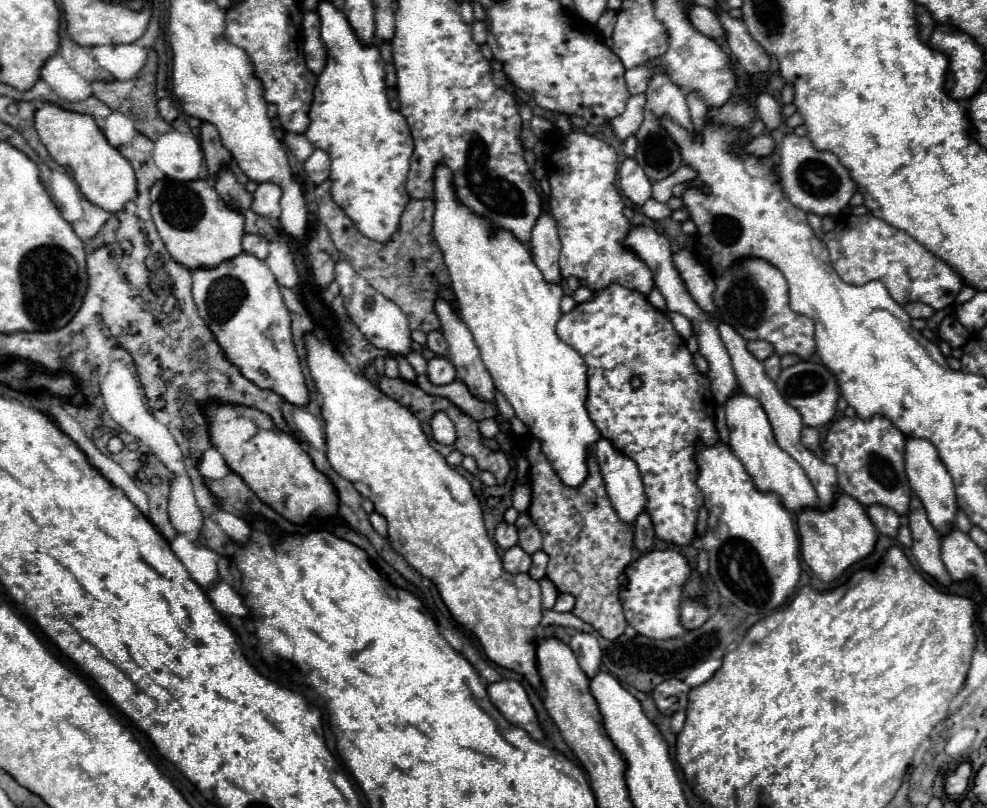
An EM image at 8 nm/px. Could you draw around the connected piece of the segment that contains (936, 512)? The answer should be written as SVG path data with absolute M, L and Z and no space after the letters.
M906 438L906 450L904 450L904 462L906 462L906 476L910 482L912 492L922 500L928 520L938 528L940 534L946 534L952 528L952 520L956 516L956 494L954 494L954 482L944 470L944 464L940 462L940 456L936 454L936 448L932 442L924 438Z

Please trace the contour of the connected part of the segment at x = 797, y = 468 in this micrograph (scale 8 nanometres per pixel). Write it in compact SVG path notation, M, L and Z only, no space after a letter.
M738 392L726 400L724 408L726 408L726 426L730 432L730 446L734 454L740 458L740 462L744 464L746 472L752 476L758 490L776 492L782 504L790 512L798 512L800 508L806 508L806 506L816 508L818 496L812 482L808 480L802 466L790 454L780 450L780 446L776 444L768 416L760 406L760 402L756 398L750 398L748 394Z

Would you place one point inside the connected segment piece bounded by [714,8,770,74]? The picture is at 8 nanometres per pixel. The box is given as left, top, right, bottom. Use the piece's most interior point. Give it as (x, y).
(750, 55)

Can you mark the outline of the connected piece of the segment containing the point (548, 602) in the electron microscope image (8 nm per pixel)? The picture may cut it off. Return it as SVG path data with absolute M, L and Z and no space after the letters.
M542 578L542 580L540 580L540 586L542 586L542 606L544 606L544 608L552 608L554 602L556 602L556 598L558 598L556 586L554 586L552 580L548 580L548 578Z

